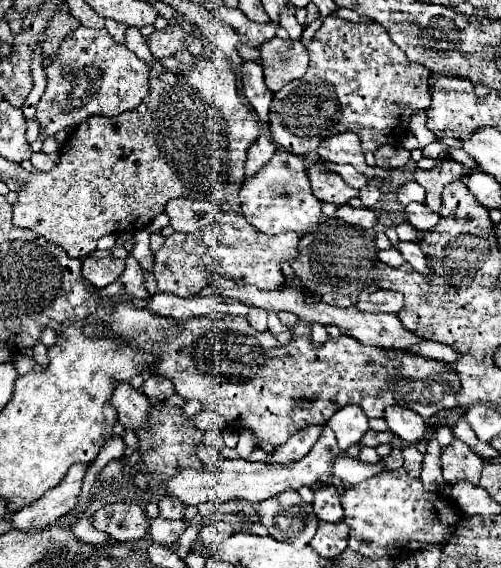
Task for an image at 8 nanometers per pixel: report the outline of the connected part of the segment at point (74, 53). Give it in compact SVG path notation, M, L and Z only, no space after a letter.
M77 27L75 33L63 41L53 65L45 71L47 89L37 105L37 119L43 131L31 143L33 152L41 152L45 137L55 135L69 125L79 125L91 115L113 117L137 107L147 95L149 71L151 65L129 51L127 45L117 43L107 29Z

